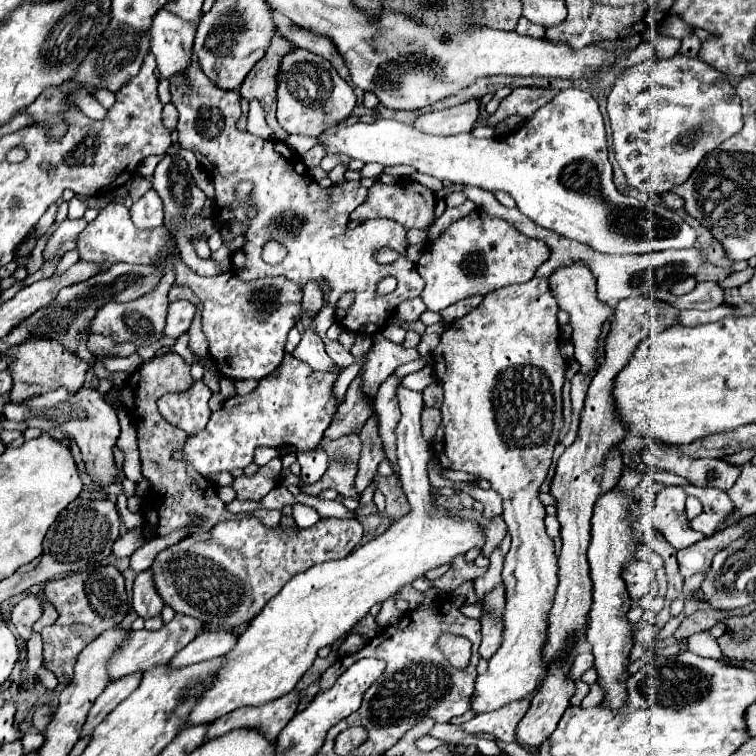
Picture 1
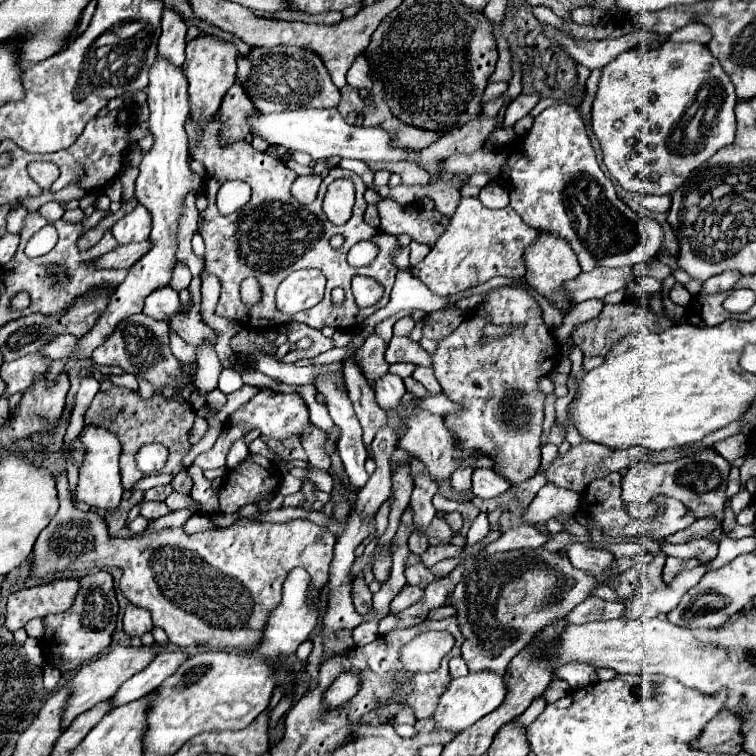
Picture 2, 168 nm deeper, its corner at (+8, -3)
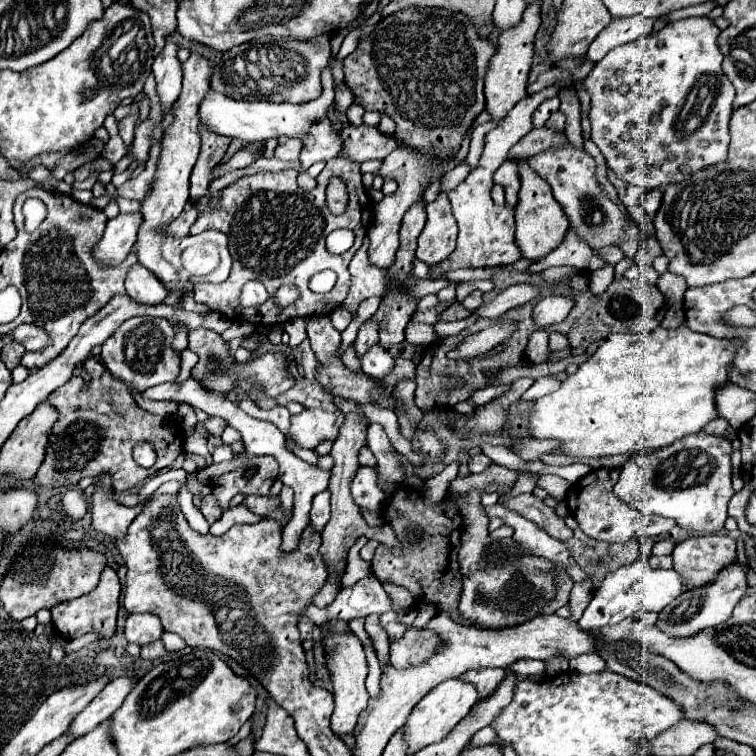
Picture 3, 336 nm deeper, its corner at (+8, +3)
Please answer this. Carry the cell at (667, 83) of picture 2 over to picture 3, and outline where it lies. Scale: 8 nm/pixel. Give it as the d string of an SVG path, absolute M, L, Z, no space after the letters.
M684 18L666 24L664 30L642 36L610 50L594 64L584 84L590 94L592 140L602 150L610 170L624 182L648 188L666 188L696 174L698 170L726 160L730 142L730 116L734 86L722 72L722 52L716 44L720 30L710 18Z

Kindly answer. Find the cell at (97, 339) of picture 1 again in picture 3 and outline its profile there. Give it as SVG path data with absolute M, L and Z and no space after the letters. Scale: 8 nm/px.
M22 324L12 332L12 338L20 344L24 344L26 350L42 350L42 346L46 346L48 342L48 334L46 330L42 330L40 326L30 326L30 324Z

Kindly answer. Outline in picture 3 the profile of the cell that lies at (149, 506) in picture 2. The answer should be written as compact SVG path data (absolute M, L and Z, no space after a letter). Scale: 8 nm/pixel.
M202 422L196 424L196 428L192 430L192 434L186 438L184 442L184 450L188 454L198 454L198 456L204 456L207 462L213 462L212 456L206 448L206 442L208 442L208 436L206 436L206 426Z

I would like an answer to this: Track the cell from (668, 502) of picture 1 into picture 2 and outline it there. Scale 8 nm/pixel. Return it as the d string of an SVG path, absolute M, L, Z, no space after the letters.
M658 540L658 544L666 556L674 556L674 558L682 558L682 560L696 558L700 562L708 562L708 560L714 560L718 554L718 544L712 540L686 542L686 544L662 544L662 540Z

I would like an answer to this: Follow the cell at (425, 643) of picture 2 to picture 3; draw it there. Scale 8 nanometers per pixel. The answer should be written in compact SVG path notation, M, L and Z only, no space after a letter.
M370 614L365 618L365 630L368 635L374 640L374 647L377 653L377 658L381 667L384 667L390 657L388 650L388 636L385 630L380 625L380 616Z

